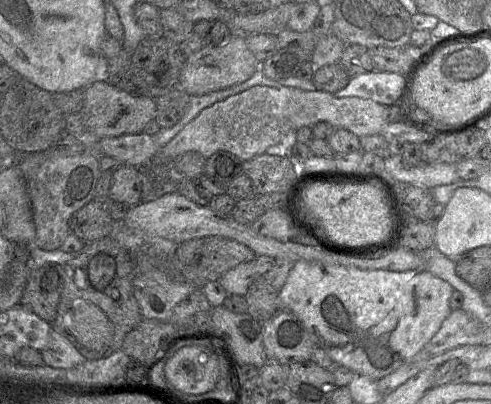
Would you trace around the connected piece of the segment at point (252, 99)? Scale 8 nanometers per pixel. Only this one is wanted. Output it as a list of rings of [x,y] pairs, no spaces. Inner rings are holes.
[[[257,85],[201,110],[166,145],[159,148],[158,155],[176,159],[183,153],[196,152],[206,159],[217,151],[227,151],[246,161],[279,143],[288,132],[301,127],[312,128],[318,122],[345,129],[358,137],[378,135],[388,123],[388,106],[358,97],[338,98],[317,90]]]

